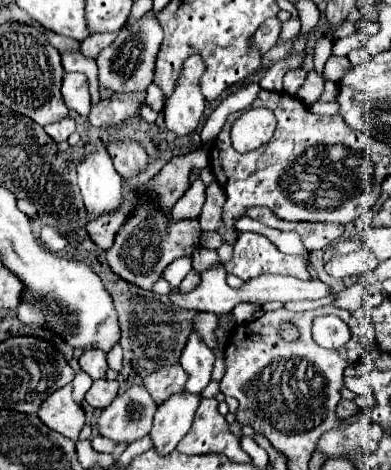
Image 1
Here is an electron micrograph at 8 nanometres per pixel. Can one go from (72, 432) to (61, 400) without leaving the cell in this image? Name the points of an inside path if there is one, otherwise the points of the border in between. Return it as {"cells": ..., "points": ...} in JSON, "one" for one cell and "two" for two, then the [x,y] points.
{"cells":"one","points":[[68,413]]}

